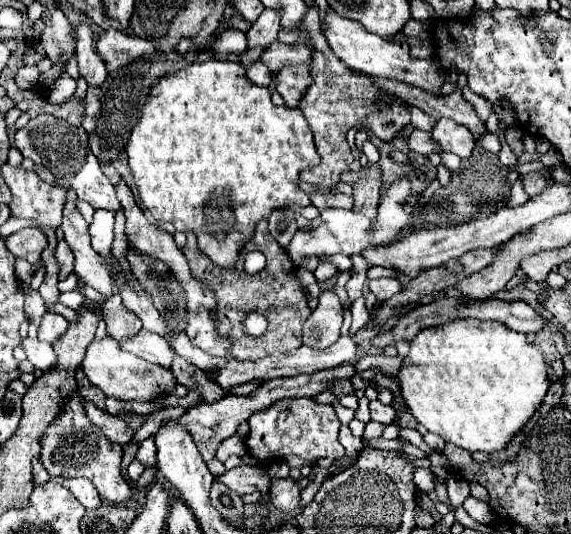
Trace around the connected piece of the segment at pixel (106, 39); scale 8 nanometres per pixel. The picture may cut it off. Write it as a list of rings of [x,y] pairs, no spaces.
[[[117,29],[103,31],[99,35],[95,51],[103,59],[107,71],[115,71],[119,67],[125,67],[127,63],[133,63],[135,59],[155,55],[155,47],[151,41],[121,33]]]

